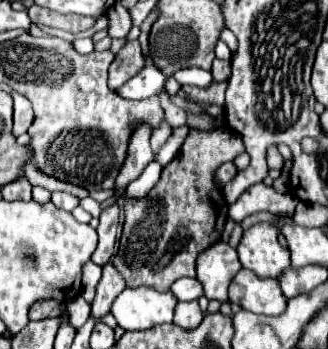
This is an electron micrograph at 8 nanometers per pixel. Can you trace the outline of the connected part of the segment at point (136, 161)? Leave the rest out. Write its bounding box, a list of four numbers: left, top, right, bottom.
[116,122,154,188]

